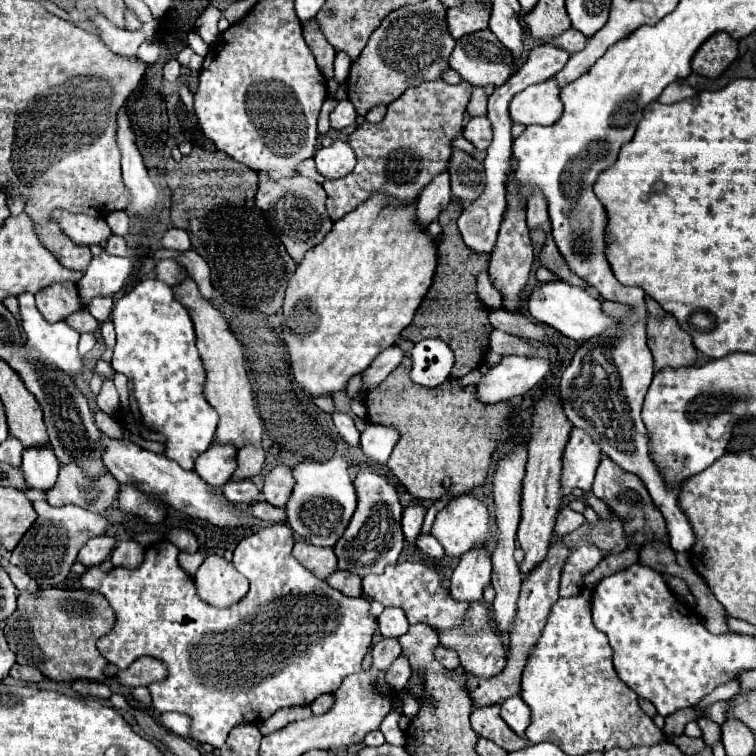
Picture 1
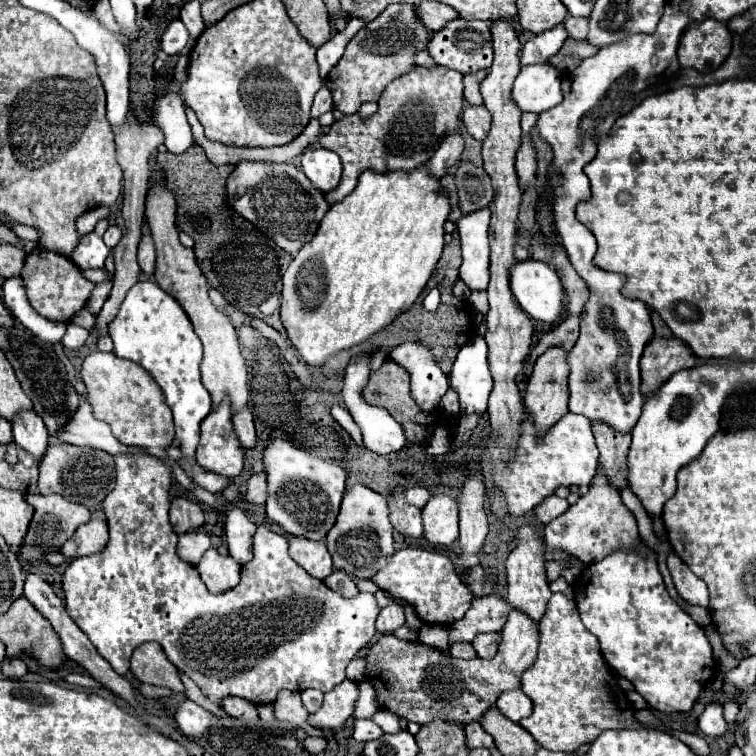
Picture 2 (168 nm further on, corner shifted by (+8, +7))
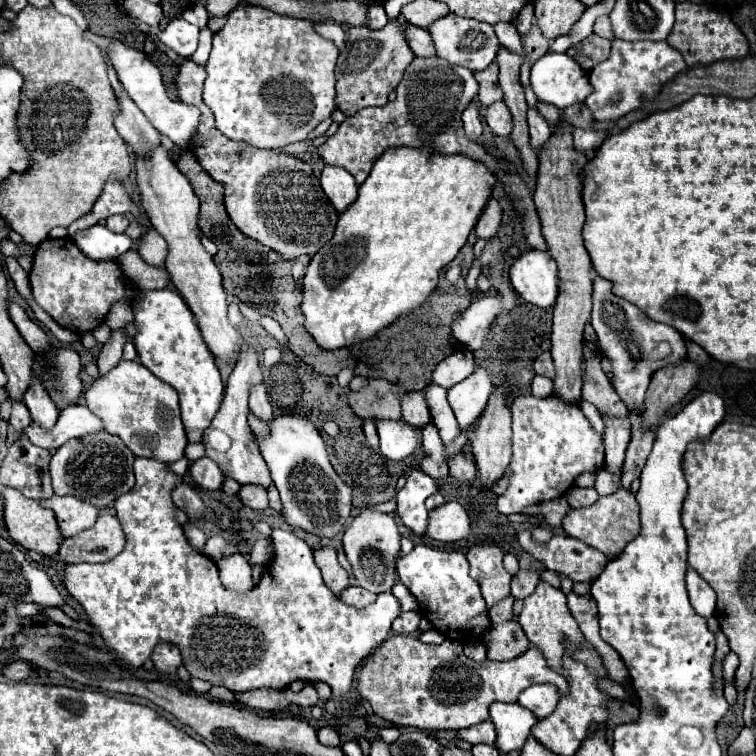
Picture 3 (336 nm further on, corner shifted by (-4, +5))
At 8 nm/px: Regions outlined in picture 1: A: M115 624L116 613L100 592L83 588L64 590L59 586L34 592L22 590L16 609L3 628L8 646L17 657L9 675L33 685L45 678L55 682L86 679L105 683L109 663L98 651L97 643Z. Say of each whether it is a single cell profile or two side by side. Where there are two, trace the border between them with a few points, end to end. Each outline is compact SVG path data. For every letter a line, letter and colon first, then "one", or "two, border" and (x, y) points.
A: two, border (17, 662), (35, 666), (45, 677)

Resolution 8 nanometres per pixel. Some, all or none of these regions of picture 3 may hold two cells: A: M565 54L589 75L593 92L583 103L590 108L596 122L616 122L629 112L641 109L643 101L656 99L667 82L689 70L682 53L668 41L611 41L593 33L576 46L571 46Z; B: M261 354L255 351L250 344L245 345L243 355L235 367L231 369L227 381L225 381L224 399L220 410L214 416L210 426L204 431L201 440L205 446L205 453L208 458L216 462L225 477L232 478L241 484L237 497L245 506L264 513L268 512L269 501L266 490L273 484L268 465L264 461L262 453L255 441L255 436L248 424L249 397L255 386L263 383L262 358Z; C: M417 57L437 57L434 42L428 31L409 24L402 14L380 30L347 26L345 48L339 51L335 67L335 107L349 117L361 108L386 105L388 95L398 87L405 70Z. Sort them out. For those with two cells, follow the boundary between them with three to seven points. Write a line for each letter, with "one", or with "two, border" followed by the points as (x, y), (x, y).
A: two, border (612, 41), (609, 55), (600, 61), (588, 74)
B: two, border (241, 485), (259, 484), (267, 488)
C: two, border (408, 23), (404, 27), (404, 35), (409, 48), (416, 57)

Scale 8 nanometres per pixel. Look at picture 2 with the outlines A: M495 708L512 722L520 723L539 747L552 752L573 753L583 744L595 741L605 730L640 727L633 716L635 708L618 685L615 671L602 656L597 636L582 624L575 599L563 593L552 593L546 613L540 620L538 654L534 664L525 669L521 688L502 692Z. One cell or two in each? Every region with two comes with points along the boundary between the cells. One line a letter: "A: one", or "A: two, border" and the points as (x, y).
A: two, border (521, 688), (531, 700), (532, 710), (518, 722)

